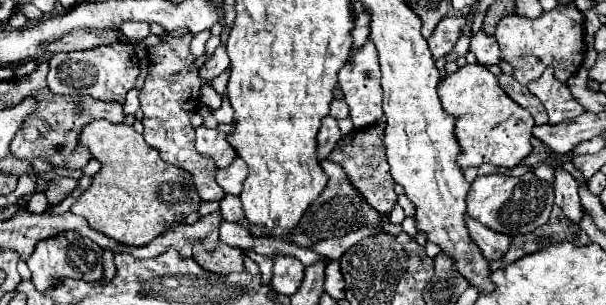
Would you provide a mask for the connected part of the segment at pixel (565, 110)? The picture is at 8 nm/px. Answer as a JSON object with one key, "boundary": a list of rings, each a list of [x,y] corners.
{"boundary":[[[553,67],[545,69],[545,73],[529,85],[529,91],[545,105],[549,123],[563,123],[567,119],[573,119],[573,113],[581,115],[585,111],[581,103],[569,93],[569,87],[561,85],[553,77]]]}

